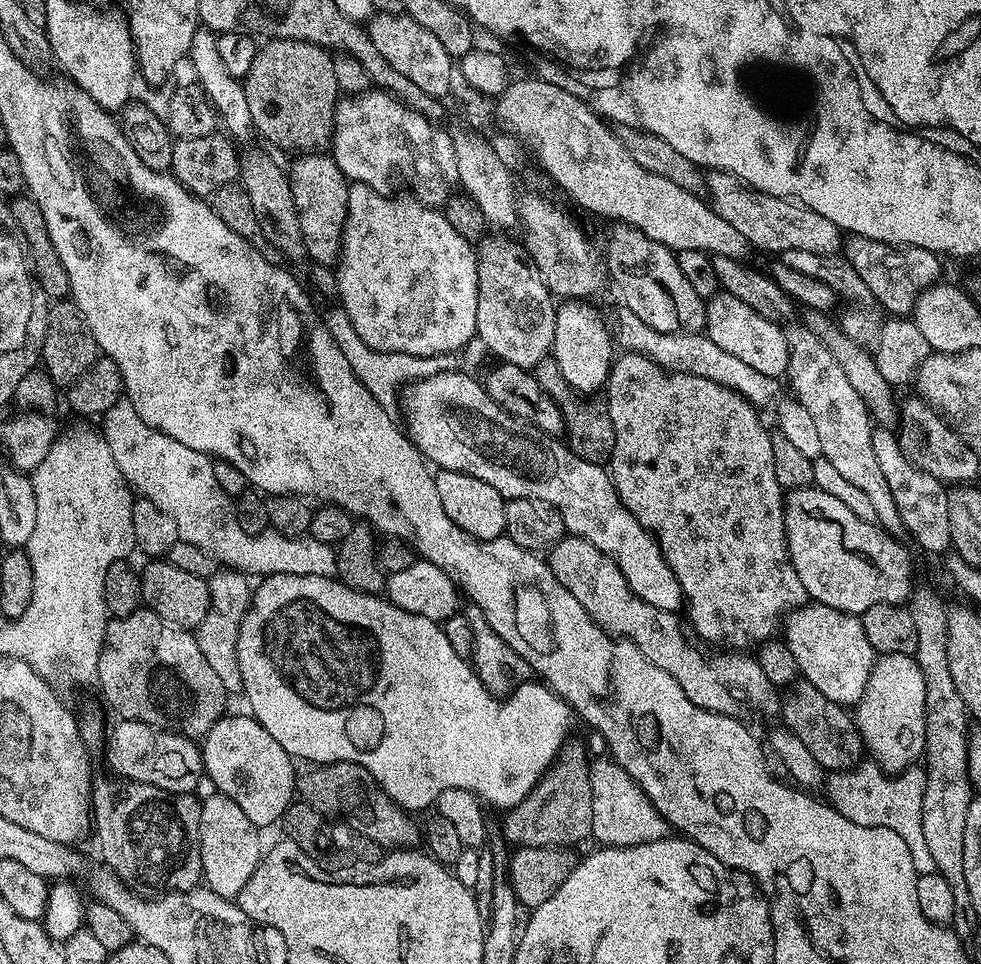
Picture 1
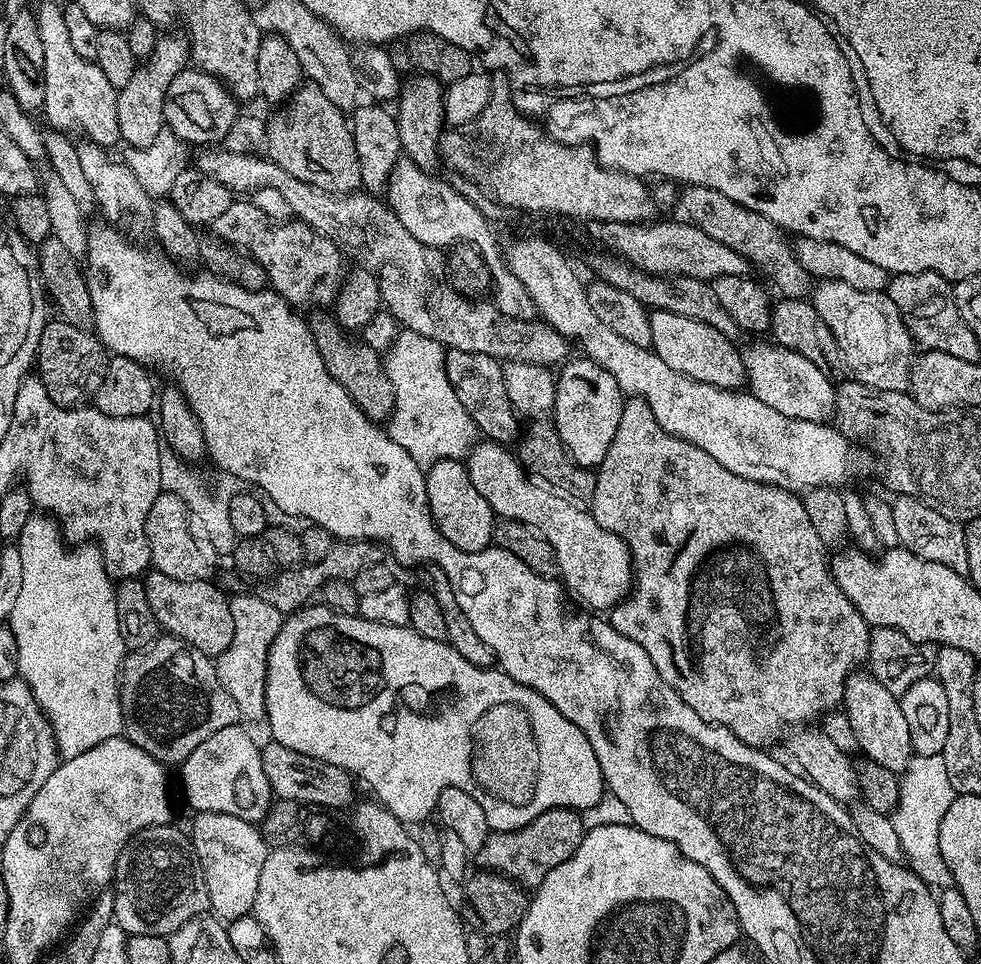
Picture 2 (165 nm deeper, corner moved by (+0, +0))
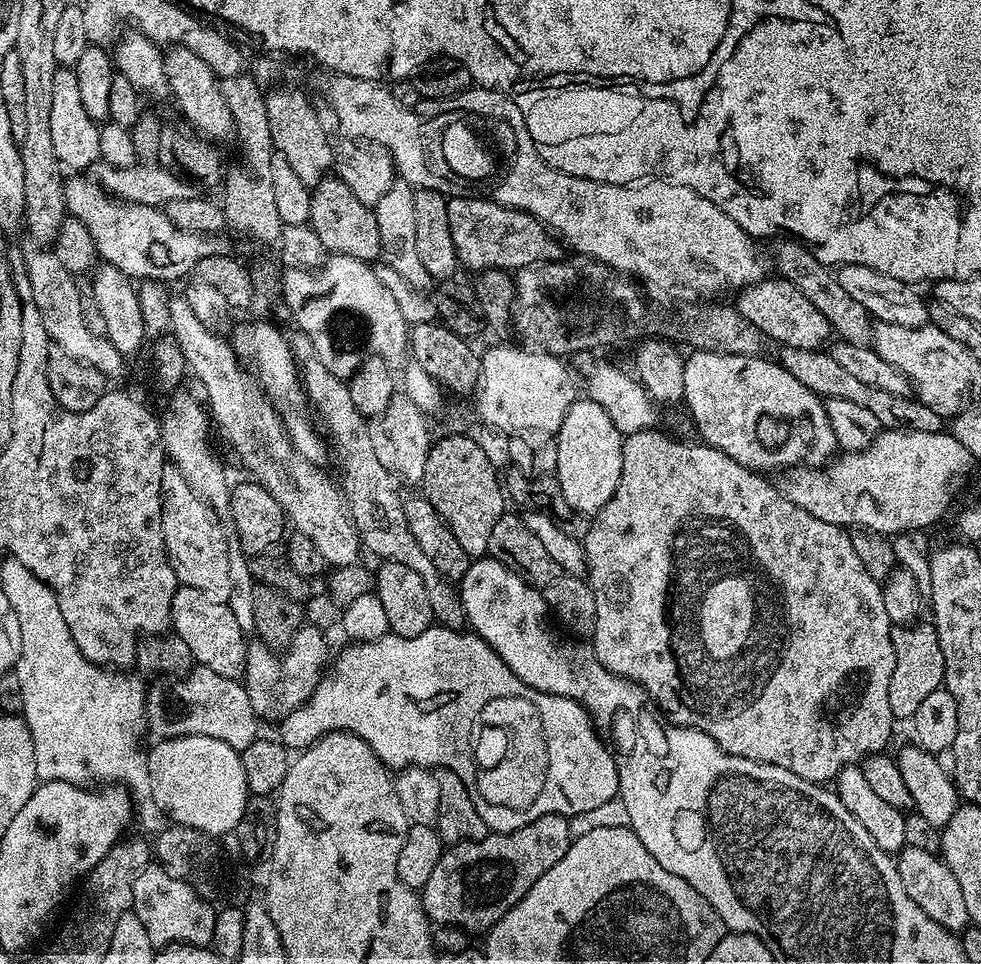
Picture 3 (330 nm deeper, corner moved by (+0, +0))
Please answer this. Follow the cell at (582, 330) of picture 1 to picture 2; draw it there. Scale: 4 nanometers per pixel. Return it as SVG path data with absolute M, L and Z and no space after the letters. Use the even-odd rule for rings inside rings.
M581 358L569 359L559 369L556 381L554 423L564 448L582 468L595 469L606 458L606 450L618 428L620 411L624 408L622 391L615 379L598 362Z

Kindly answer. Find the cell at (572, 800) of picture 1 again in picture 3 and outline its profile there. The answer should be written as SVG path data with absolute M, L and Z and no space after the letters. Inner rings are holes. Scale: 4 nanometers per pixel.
M546 814L513 832L492 832L480 840L462 840L445 847L438 866L434 866L434 874L422 885L422 903L428 919L436 926L453 924L456 928L481 934L495 929L497 922L528 893L530 886L534 886L554 862L562 862L562 854L570 850L574 839L568 821L567 816Z

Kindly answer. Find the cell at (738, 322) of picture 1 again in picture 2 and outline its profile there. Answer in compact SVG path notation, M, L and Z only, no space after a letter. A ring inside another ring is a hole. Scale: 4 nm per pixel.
M764 338L757 340L760 340L757 344L750 345L748 349L745 347L742 355L747 387L752 395L758 398L758 402L766 402L766 406L774 406L774 410L778 410L778 414L786 414L786 418L798 418L815 424L831 421L836 411L836 388L828 381L829 373L818 369L814 363L798 352L783 348L767 339L764 341Z

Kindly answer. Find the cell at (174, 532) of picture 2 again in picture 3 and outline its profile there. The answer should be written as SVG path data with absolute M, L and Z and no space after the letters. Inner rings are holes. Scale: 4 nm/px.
M173 466L165 467L162 490L162 534L177 581L185 588L202 590L214 602L227 604L231 594L229 533L220 525L223 524L221 516L190 488L190 483Z

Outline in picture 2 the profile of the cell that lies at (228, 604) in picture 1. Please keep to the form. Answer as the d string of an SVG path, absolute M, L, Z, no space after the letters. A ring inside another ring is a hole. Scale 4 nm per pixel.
M256 594L236 597L233 595L228 605L230 615L234 617L234 638L230 638L228 649L221 656L215 657L218 682L222 682L226 686L226 694L234 698L243 721L261 723L266 718L264 687L268 669L268 651L280 629L282 614Z

